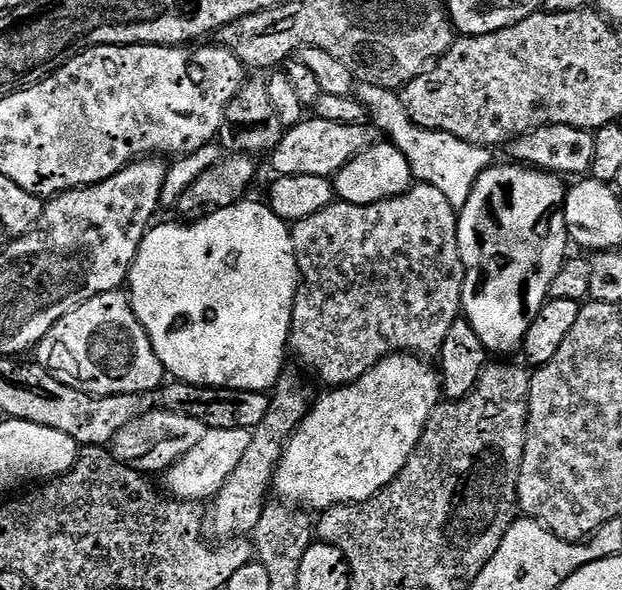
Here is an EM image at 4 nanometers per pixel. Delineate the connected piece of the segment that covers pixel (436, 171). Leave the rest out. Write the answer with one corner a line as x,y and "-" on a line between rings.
364,85
365,95
360,95
360,101
366,111
371,113
374,125
386,136
390,143
404,154
411,166
414,179
420,183
435,186
446,195
453,208
460,210
470,197
474,182
481,172
488,169
493,162
492,149
486,145
469,143
466,140
455,138
454,135
443,131
431,131
414,123
403,110
385,113
385,102
396,101
396,93
389,88

